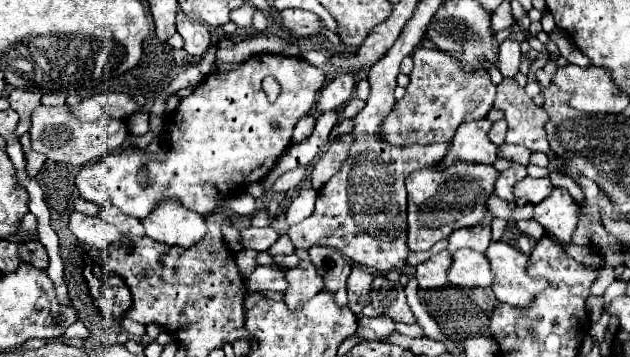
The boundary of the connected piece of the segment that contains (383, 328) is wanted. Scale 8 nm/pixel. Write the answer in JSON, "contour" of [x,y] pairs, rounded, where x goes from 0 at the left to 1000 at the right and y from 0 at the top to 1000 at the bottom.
{"contour":[[[597,885],[597,891],[571,891],[575,919],[590,919],[603,941],[616,941],[625,930],[625,902],[616,885]]]}

